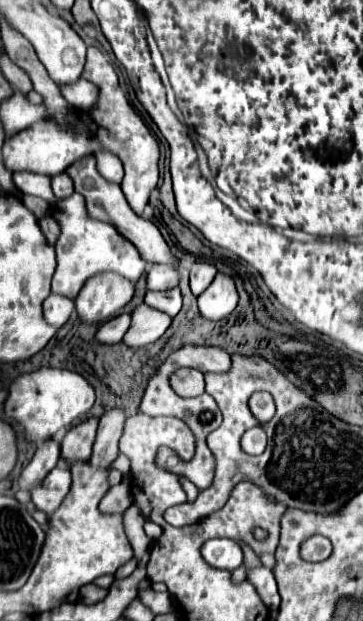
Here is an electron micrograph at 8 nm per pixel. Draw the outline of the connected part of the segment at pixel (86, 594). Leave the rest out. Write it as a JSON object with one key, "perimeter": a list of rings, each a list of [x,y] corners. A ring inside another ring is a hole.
{"perimeter":[[[94,583],[87,584],[87,587],[81,589],[81,601],[85,605],[93,605],[93,603],[99,603],[102,601],[108,593],[107,589],[98,587]]]}

